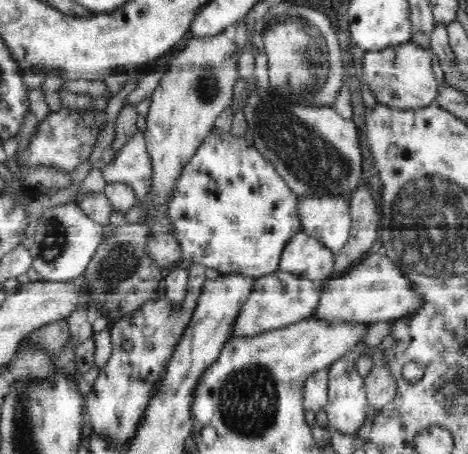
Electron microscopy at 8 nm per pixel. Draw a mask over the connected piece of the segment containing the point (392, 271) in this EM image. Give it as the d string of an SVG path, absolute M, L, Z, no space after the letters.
M376 249L367 254L358 264L344 273L334 275L319 284L320 304L314 312L316 319L335 323L348 321L366 325L382 321L396 321L422 308L424 301L418 291L410 285L408 277L402 273L388 255Z

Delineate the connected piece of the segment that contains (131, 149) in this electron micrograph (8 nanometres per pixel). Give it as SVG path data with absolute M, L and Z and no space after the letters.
M139 129L122 149L116 153L114 162L102 172L107 183L126 183L132 186L138 202L146 202L152 182L152 160L146 145L144 131Z

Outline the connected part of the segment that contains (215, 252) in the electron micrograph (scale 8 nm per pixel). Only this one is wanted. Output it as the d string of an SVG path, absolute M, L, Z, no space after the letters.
M211 132L175 180L175 194L167 202L167 215L176 228L176 239L186 265L198 263L224 275L240 273L261 277L279 269L286 244L302 231L297 204L298 196L264 156L254 146L248 146L246 138L233 137L231 132Z

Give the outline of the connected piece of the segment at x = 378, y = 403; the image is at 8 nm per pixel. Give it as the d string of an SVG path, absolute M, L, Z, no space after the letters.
M388 363L375 364L364 378L368 406L381 410L397 393L397 382Z

